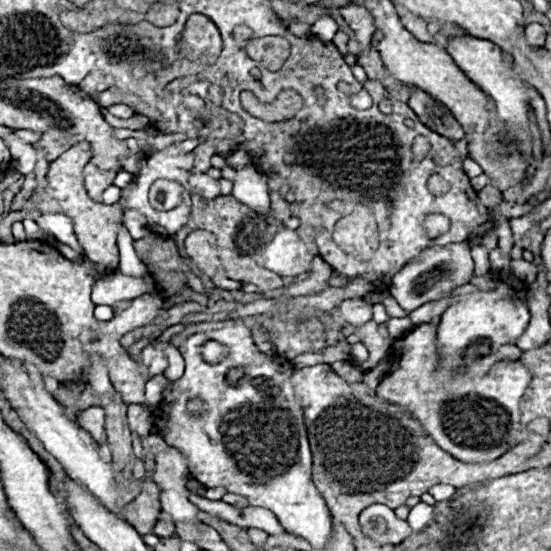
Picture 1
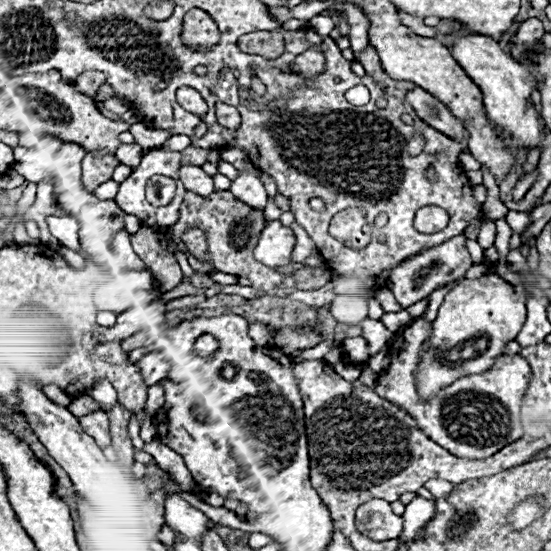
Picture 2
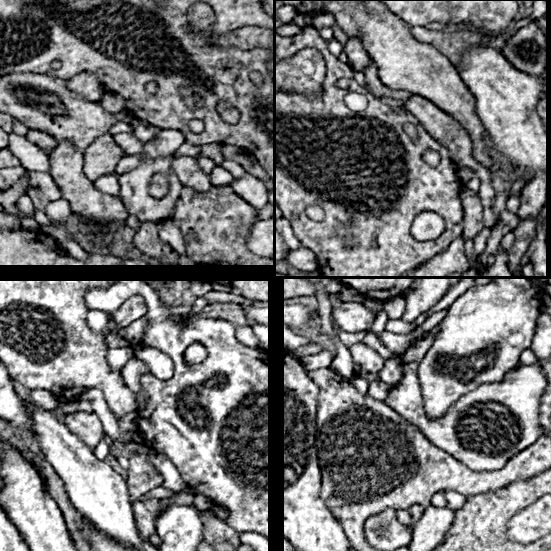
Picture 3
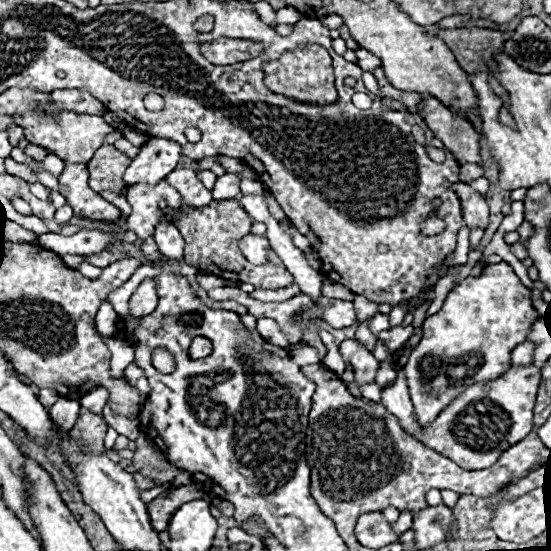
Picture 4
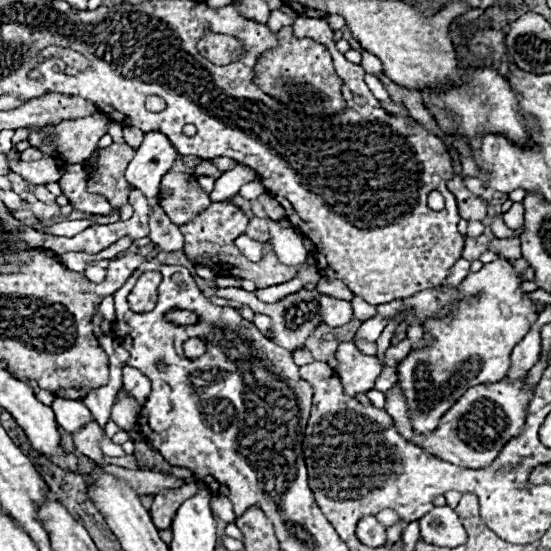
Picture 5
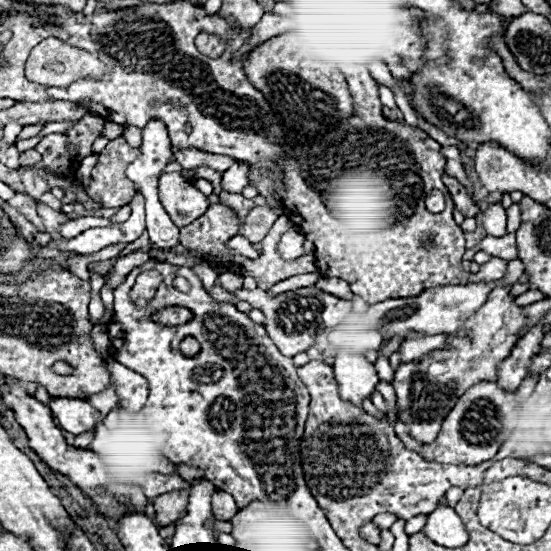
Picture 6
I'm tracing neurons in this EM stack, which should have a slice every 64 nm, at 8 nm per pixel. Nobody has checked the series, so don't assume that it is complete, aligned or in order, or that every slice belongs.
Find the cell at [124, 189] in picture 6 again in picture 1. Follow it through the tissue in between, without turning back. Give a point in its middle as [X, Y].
[97, 181]

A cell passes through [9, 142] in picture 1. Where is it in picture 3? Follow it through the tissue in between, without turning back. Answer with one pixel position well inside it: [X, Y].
[32, 159]

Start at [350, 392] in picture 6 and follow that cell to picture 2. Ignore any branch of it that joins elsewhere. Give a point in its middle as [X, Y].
[356, 350]

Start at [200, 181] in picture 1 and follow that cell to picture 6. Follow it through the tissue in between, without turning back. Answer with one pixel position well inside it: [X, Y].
[180, 198]

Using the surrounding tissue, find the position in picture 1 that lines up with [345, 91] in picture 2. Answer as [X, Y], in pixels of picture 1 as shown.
[348, 96]

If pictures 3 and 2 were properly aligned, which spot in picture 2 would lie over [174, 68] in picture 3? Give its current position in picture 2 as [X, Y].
[174, 74]

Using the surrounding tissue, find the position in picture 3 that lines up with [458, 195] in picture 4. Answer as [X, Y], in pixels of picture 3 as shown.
[452, 196]

